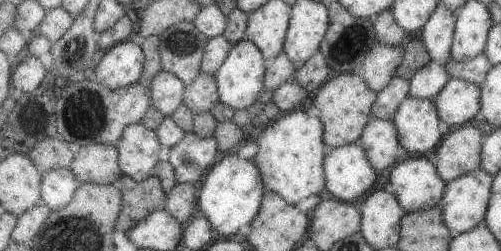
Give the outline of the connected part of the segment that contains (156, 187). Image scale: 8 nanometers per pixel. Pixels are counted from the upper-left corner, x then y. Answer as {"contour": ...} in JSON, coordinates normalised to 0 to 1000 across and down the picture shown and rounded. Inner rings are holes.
{"contour":[[[242,693],[240,757],[242,821],[226,896],[226,920],[251,928],[285,865],[315,833],[315,805],[327,773],[315,709],[299,697],[285,717],[267,721],[261,705]]]}

